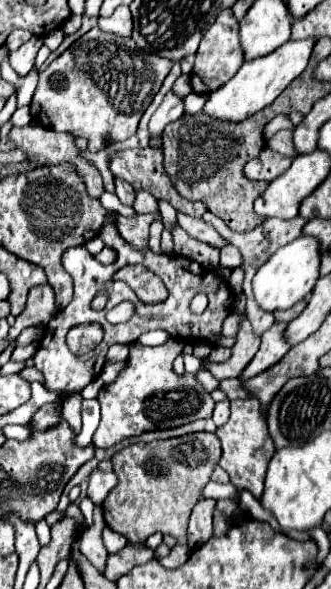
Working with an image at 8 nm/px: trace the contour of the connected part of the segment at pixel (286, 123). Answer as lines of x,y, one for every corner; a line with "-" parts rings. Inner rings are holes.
277,115
264,127
264,138
268,141
277,131
282,129
292,130
294,125
290,121
288,115

